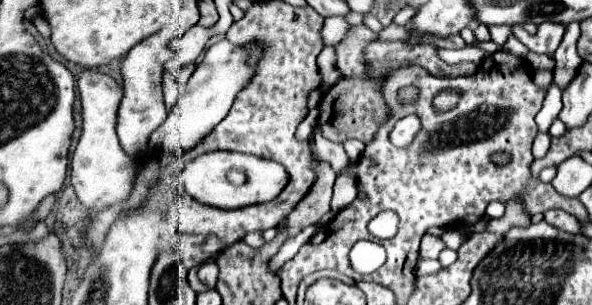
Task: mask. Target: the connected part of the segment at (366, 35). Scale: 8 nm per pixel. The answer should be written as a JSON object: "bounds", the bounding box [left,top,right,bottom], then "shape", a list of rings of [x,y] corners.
{"bounds":[337,25,377,77],"shape":[[[365,25],[351,27],[349,35],[337,45],[337,63],[341,63],[343,77],[345,75],[365,75],[369,71],[363,51],[373,41],[377,41],[377,33],[373,33]]]}

